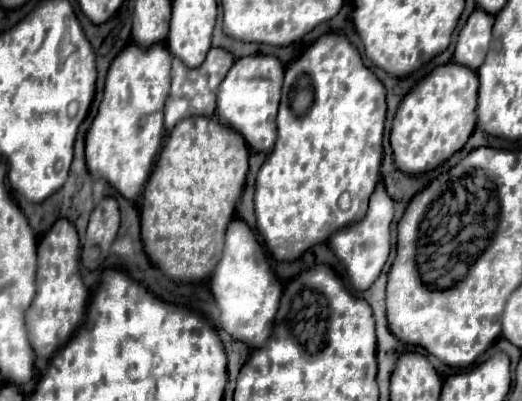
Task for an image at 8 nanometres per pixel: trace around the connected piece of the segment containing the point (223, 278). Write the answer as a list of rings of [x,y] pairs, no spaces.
[[[234,219],[228,225],[224,255],[214,269],[210,289],[220,309],[222,329],[230,333],[236,341],[246,343],[250,349],[264,347],[268,337],[260,335],[264,335],[264,331],[276,317],[282,297],[282,283],[272,273],[270,263],[262,251],[262,245],[256,241],[254,233],[242,219]]]

